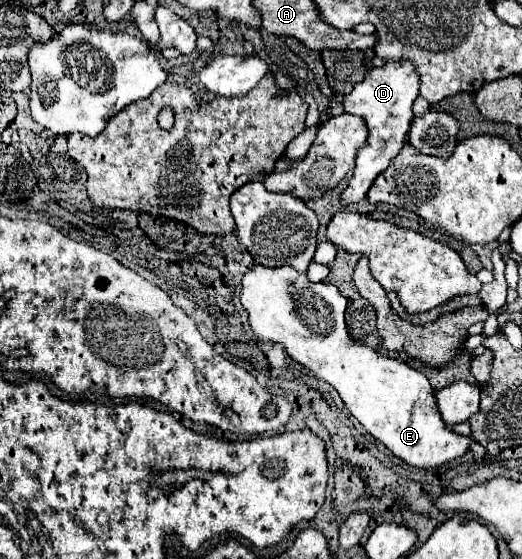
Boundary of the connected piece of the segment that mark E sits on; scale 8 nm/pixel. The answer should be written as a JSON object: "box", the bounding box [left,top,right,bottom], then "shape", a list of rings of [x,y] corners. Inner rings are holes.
{"box":[240,263,474,469],"shape":[[[256,263],[242,275],[240,303],[248,311],[248,323],[258,339],[284,345],[286,353],[294,361],[298,361],[302,367],[312,371],[318,379],[330,383],[340,393],[348,411],[364,425],[364,429],[408,465],[420,467],[420,469],[434,469],[470,451],[474,443],[470,437],[456,435],[448,427],[444,427],[442,417],[436,411],[436,399],[426,375],[418,373],[416,369],[408,367],[398,359],[384,357],[376,353],[372,347],[364,347],[350,339],[344,323],[344,311],[348,301],[338,291],[338,287],[330,283],[312,283],[308,281],[306,273],[298,273],[294,271],[294,267],[288,267],[288,265],[264,267]]]}

